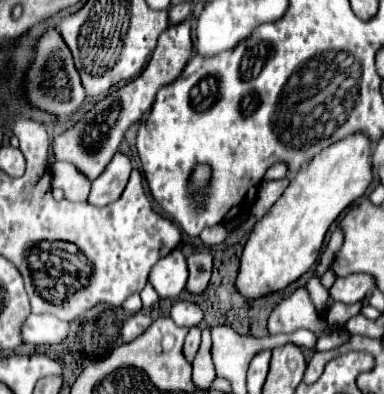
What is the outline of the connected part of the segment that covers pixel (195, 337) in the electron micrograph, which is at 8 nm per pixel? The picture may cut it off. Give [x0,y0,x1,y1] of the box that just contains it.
[183,326,201,362]

